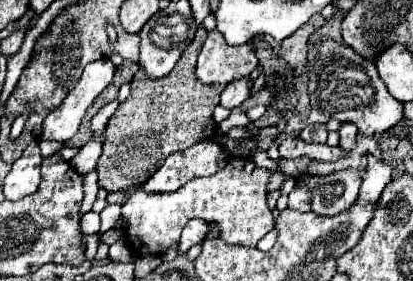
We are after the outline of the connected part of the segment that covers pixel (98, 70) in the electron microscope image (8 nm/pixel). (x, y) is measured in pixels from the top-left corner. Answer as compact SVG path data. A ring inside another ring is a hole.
M109 59L93 61L85 67L79 83L69 91L65 101L45 117L41 127L41 139L45 141L69 141L85 117L87 107L95 97L113 81L115 65Z

